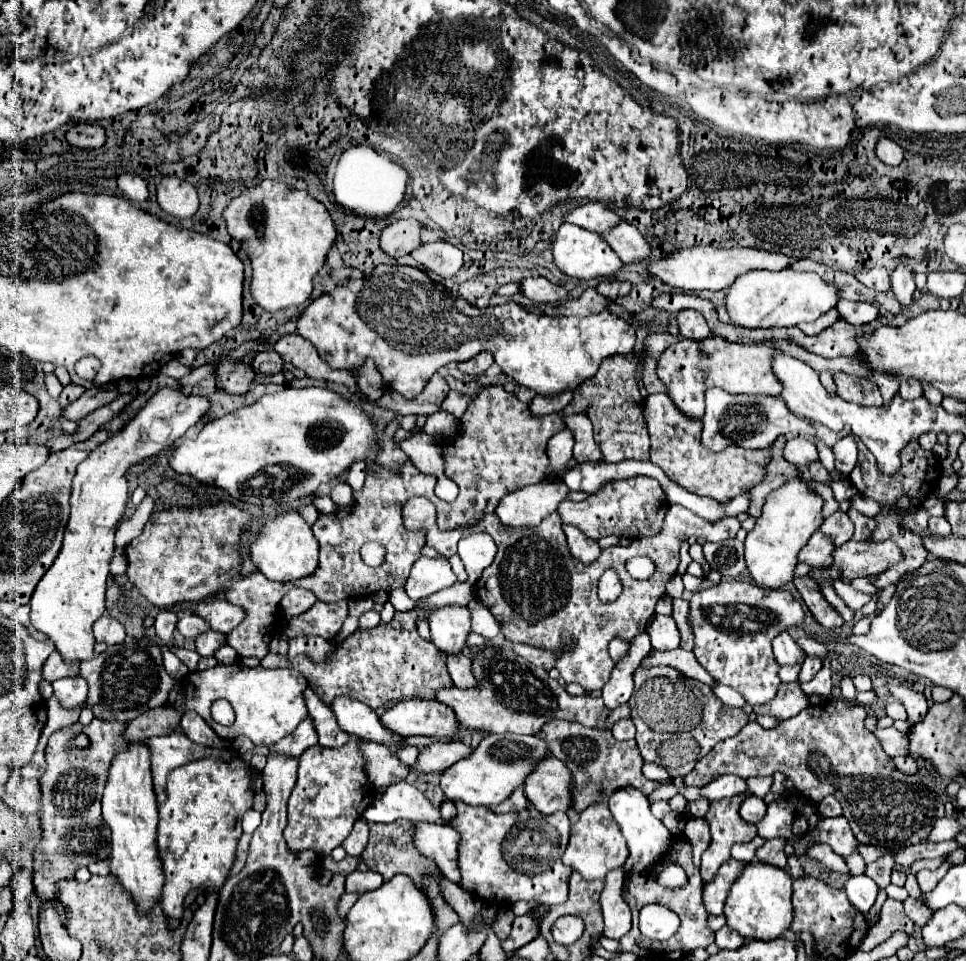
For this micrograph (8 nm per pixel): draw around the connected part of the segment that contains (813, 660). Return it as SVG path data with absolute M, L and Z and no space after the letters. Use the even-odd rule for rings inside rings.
M808 656L804 660L804 666L802 666L802 672L800 672L800 680L810 680L820 668L822 668L822 660L824 658L816 658L816 656Z

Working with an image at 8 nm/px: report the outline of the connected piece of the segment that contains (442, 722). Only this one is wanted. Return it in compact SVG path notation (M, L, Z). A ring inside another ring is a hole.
M408 698L388 710L380 710L378 718L384 728L388 728L394 734L402 734L402 736L452 736L458 730L454 712L450 712L446 704L438 704L436 700Z

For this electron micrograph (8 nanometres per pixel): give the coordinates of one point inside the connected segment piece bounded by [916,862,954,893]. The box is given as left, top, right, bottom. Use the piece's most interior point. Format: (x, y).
(927, 880)

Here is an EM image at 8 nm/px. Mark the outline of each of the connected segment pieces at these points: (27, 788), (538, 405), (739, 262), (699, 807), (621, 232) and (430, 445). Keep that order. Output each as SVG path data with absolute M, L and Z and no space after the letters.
M11 774L10 779L4 784L2 800L16 812L36 814L36 810L41 808L41 798L42 792L37 779L24 780Z
M574 390L560 392L556 396L534 396L530 402L530 412L536 412L536 416L544 416L550 412L562 412L574 398Z
M692 246L672 250L670 254L662 256L660 260L652 262L646 272L654 278L660 278L664 284L678 288L682 292L696 292L696 290L726 290L732 286L734 278L748 272L748 270L784 270L798 262L802 256L786 256L782 252L768 252L760 248L714 248L714 246Z
M696 798L696 800L692 800L692 802L688 802L688 806L686 806L686 816L690 816L690 818L704 818L704 814L706 814L706 810L708 810L708 800L706 798Z
M622 220L620 224L608 228L606 232L600 234L602 240L606 240L606 244L618 254L618 258L622 262L636 262L636 260L644 260L650 256L650 246L648 242L642 238L642 234L628 224L626 220Z
M426 432L412 434L410 440L402 440L400 448L406 452L406 456L414 462L414 466L424 474L442 476L444 474L444 460L442 450L436 442L436 438L428 436Z

